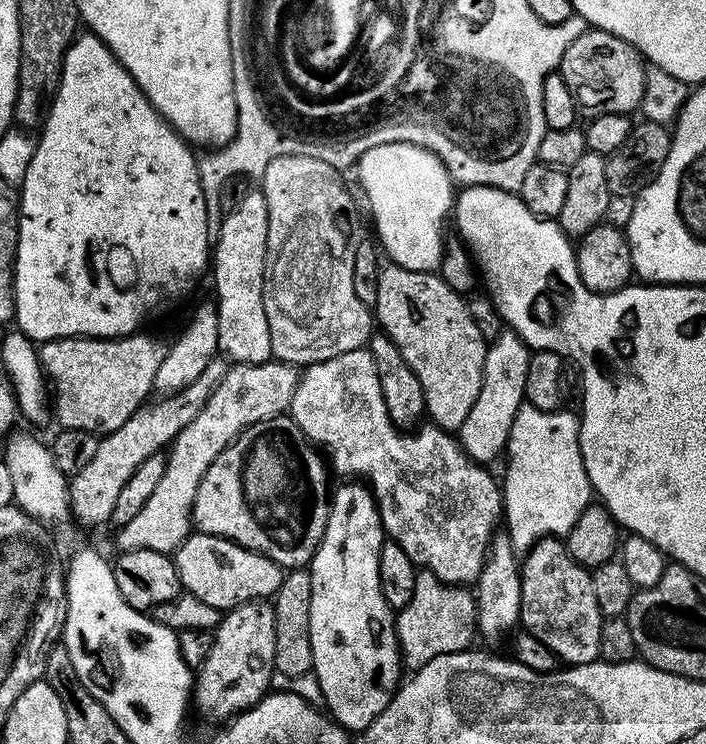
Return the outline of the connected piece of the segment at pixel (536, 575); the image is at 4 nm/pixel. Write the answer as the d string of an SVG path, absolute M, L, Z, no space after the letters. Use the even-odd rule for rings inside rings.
M555 535L546 536L537 541L535 545L523 557L519 567L521 576L521 612L519 623L523 631L534 634L542 646L550 646L554 650L557 661L568 666L578 664L594 664L600 660L600 639L602 638L602 626L605 621L599 610L595 597L594 582L589 569L582 567L568 553L567 543Z

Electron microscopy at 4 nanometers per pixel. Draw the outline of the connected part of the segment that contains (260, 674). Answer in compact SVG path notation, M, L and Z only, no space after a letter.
M253 602L237 608L227 609L223 613L220 625L214 629L212 649L206 662L194 676L194 708L208 720L227 722L240 715L260 700L263 700L270 688L274 675L274 610L271 603Z

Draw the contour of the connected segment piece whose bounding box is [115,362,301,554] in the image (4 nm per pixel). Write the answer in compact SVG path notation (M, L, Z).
M283 362L232 364L198 418L183 428L167 449L168 465L162 474L162 482L158 482L158 490L150 494L150 502L130 518L127 526L115 533L121 544L119 547L175 553L193 531L194 498L206 470L210 470L210 462L214 462L214 458L218 458L218 454L222 454L222 450L226 450L226 446L251 424L287 413L300 378L301 373L293 365Z

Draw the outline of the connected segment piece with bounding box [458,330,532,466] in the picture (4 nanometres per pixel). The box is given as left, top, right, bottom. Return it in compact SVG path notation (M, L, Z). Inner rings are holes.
M504 330L495 340L488 344L486 362L482 366L482 390L478 390L478 402L474 402L470 414L466 414L466 422L462 422L458 439L464 447L464 452L477 464L491 465L491 460L496 460L505 455L508 439L510 438L511 426L514 423L515 414L526 403L524 391L526 390L526 369L530 367L530 351L524 340L514 331Z

